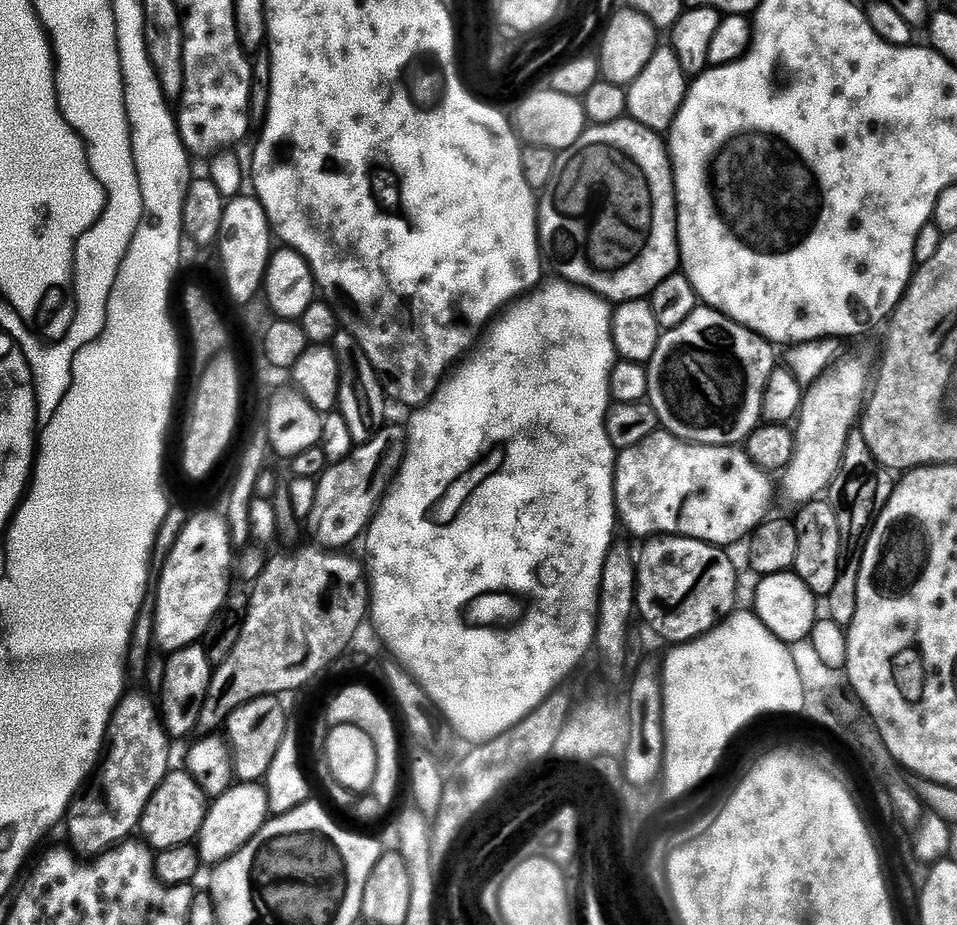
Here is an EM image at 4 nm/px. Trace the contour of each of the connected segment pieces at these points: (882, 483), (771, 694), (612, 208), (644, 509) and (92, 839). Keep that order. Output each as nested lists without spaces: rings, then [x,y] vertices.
[[[853,430],[848,436],[840,469],[830,489],[830,503],[838,518],[838,530],[842,534],[842,550],[838,582],[834,582],[834,590],[830,590],[826,598],[826,604],[828,604],[826,616],[845,630],[854,622],[858,574],[868,535],[872,533],[872,527],[875,526],[881,510],[886,506],[893,487],[893,473],[876,461],[870,446],[866,446],[866,438],[862,433]]]
[[[737,610],[705,636],[673,647],[671,651],[664,666],[662,662],[662,785],[665,794],[676,800],[691,794],[702,778],[714,775],[717,756],[732,733],[741,735],[741,724],[747,723],[757,712],[805,709],[805,696],[791,647],[779,640],[755,611]]]
[[[631,118],[612,121],[609,124],[592,124],[585,127],[584,133],[574,142],[574,146],[563,149],[556,157],[554,178],[538,196],[538,231],[540,233],[540,251],[543,259],[556,267],[561,281],[574,284],[577,288],[587,288],[595,296],[619,306],[627,300],[642,300],[651,297],[652,291],[666,277],[681,267],[680,239],[678,238],[678,222],[676,221],[676,179],[672,176],[672,158],[668,155],[667,143],[661,133],[651,132],[646,126]]]
[[[658,430],[654,434],[650,434],[650,438],[642,438],[642,442],[638,442],[638,446],[630,446],[623,449],[616,458],[616,511],[618,520],[621,525],[624,524],[636,536],[644,536],[643,538],[656,538],[661,534],[665,536],[685,536],[686,538],[694,538],[701,540],[707,544],[715,544],[717,546],[729,546],[735,540],[747,537],[756,531],[761,524],[764,523],[769,515],[767,510],[772,500],[772,488],[774,492],[774,484],[770,481],[769,473],[764,472],[758,466],[754,466],[754,462],[748,457],[747,451],[740,446],[725,446],[723,444],[692,444],[689,440],[680,440],[676,436],[663,430]]]
[[[129,691],[120,700],[108,723],[102,759],[66,813],[71,847],[81,857],[96,858],[125,843],[131,837],[128,835],[139,829],[140,819],[154,790],[158,790],[168,776],[170,737],[162,723],[157,701],[148,696]]]

